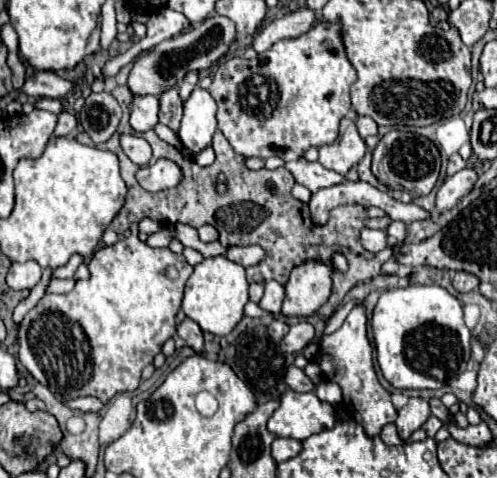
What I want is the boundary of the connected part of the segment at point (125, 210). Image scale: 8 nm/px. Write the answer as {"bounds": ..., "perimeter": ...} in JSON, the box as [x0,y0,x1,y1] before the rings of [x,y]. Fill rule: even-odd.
{"bounds":[99,85,395,317],"perimeter":[[[121,85],[121,87],[115,87],[115,89],[113,89],[113,97],[115,97],[115,99],[121,103],[121,107],[123,107],[123,119],[121,119],[115,135],[113,135],[109,141],[105,141],[103,145],[99,145],[99,147],[109,149],[109,151],[113,151],[113,153],[119,157],[121,177],[123,177],[123,181],[127,183],[127,189],[129,189],[127,195],[125,195],[125,205],[121,207],[119,215],[113,219],[113,229],[115,229],[119,235],[123,235],[123,233],[129,229],[129,223],[141,221],[141,219],[145,219],[145,217],[155,219],[155,221],[159,221],[159,223],[163,223],[163,225],[173,225],[173,221],[175,221],[175,223],[187,223],[187,225],[191,225],[191,227],[195,227],[195,229],[199,229],[201,225],[209,223],[209,225],[213,225],[213,227],[219,231],[219,235],[221,235],[221,245],[223,245],[223,247],[233,247],[233,245],[259,245],[259,247],[263,247],[265,259],[255,265],[255,279],[249,279],[249,283],[255,283],[255,281],[257,281],[257,283],[263,283],[263,281],[275,279],[275,281],[279,281],[281,285],[285,285],[287,279],[289,279],[291,269],[297,267],[297,265],[301,265],[301,263],[305,263],[305,261],[309,261],[309,259],[317,259],[317,261],[323,261],[323,263],[327,263],[327,265],[331,263],[333,291],[331,291],[329,311],[323,313],[325,317],[331,317],[331,315],[333,315],[335,307],[343,301],[343,297],[351,291],[351,287],[355,287],[355,285],[361,283],[361,281],[373,279],[373,277],[379,273],[381,265],[393,257],[395,247],[391,247],[391,245],[389,245],[387,249],[379,251],[379,253],[369,253],[369,251],[365,251],[365,249],[361,247],[361,243],[359,243],[359,229],[361,229],[361,219],[363,219],[363,215],[365,215],[365,207],[361,207],[361,205],[341,205],[341,207],[335,207],[335,209],[331,209],[329,221],[327,221],[325,225],[315,225],[313,219],[311,219],[309,207],[307,207],[305,203],[297,201],[297,199],[291,195],[291,187],[295,185],[295,181],[293,181],[293,175],[289,175],[289,171],[287,171],[285,167],[279,167],[279,169],[275,169],[275,171],[267,171],[267,169],[251,171],[251,169],[247,169],[247,167],[245,167],[245,157],[241,157],[241,155],[237,155],[237,153],[233,151],[233,147],[229,145],[229,141],[225,139],[225,136],[219,130],[217,130],[213,136],[213,149],[215,149],[215,153],[217,153],[215,163],[209,165],[209,167],[199,167],[193,159],[183,157],[183,153],[181,153],[179,149],[175,149],[173,145],[157,139],[155,131],[149,129],[149,131],[145,133],[145,139],[147,139],[147,141],[151,143],[151,147],[153,147],[153,159],[163,159],[163,157],[165,157],[165,159],[171,159],[173,163],[177,163],[177,165],[181,167],[183,179],[177,183],[177,187],[163,189],[163,191],[157,191],[157,193],[149,193],[149,191],[141,189],[139,183],[135,183],[135,173],[137,173],[139,165],[135,165],[135,163],[123,153],[123,149],[121,149],[121,145],[119,145],[119,135],[121,135],[121,133],[127,133],[127,131],[133,131],[133,127],[129,125],[129,111],[131,111],[133,93],[131,93],[125,85]],[[219,173],[225,173],[225,177],[227,177],[227,193],[223,193],[223,195],[217,193],[215,187],[213,187],[215,177],[217,177]],[[269,185],[275,185],[275,191],[271,191]],[[335,251],[339,251],[339,253],[343,253],[343,255],[347,257],[349,269],[347,269],[345,273],[337,271],[335,265],[333,265],[333,253],[335,253]]]}

